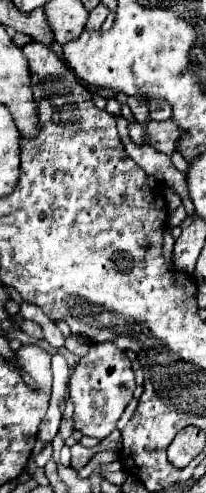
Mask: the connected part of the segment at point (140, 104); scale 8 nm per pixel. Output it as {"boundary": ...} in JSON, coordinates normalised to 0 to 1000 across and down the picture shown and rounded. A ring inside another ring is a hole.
{"boundary":[[[621,199],[621,215],[631,215],[641,231],[660,235],[660,243],[670,243],[689,256],[718,256],[728,235],[718,235],[718,211],[699,207],[699,199]]]}

